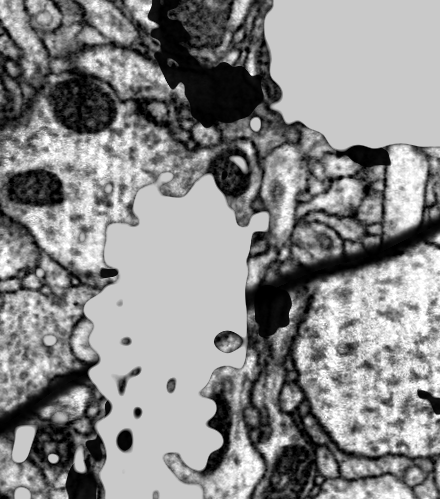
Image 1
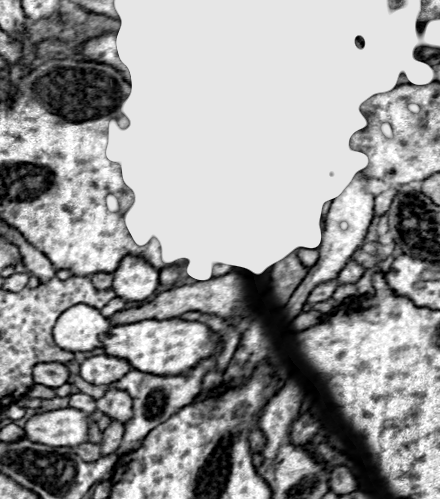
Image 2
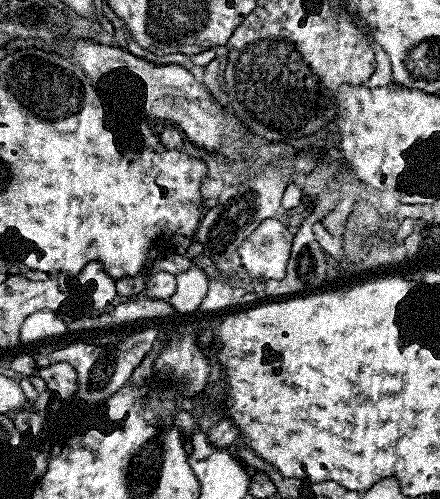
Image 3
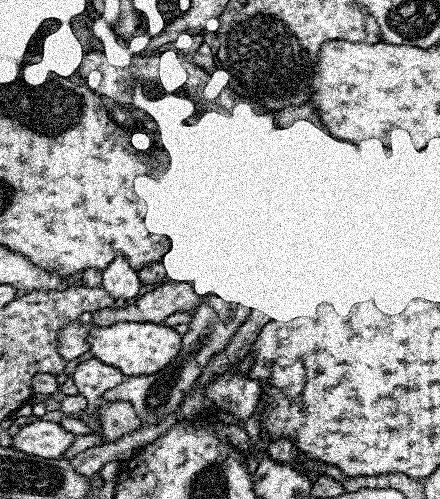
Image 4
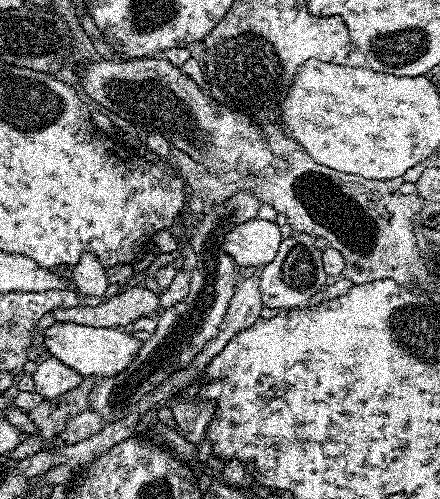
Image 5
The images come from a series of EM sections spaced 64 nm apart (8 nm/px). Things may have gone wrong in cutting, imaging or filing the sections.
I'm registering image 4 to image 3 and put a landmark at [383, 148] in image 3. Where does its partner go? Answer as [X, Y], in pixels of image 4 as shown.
[386, 104]

